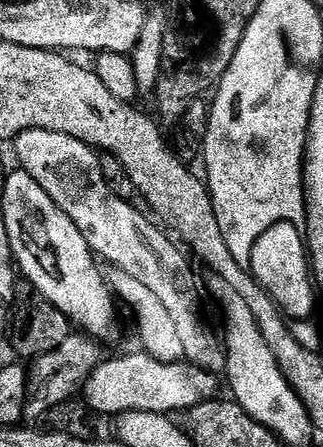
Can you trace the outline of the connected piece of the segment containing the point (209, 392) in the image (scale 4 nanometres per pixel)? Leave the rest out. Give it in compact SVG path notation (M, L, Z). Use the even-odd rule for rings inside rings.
M138 351L138 353L128 354L127 357L114 357L111 361L106 359L98 364L92 371L90 378L86 380L84 401L95 414L111 413L111 415L117 415L128 411L152 411L153 413L178 415L174 413L180 412L181 409L189 411L194 406L211 400L217 394L214 393L218 389L217 379L219 378L213 372L206 372L205 369L196 365L182 361L161 362L160 359L150 357L145 351Z

